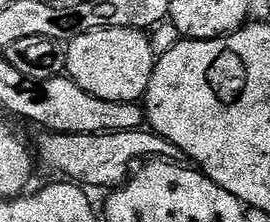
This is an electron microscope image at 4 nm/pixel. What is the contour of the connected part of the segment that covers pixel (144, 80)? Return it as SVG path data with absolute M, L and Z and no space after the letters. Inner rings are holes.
M105 28L80 34L65 45L65 75L96 98L129 104L141 101L148 90L156 59L150 39L145 31L136 28Z

